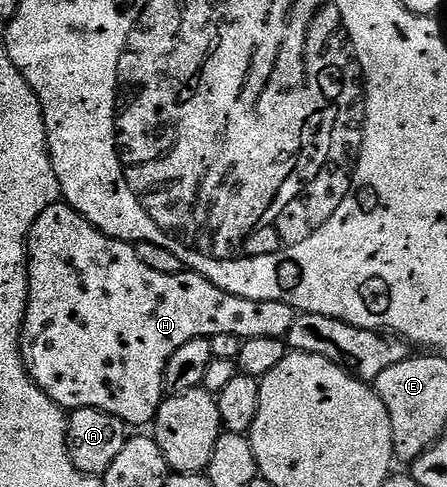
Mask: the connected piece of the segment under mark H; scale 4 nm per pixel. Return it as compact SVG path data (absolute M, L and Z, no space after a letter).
M65 202L48 206L48 210L44 210L40 218L36 218L32 230L26 235L26 273L30 283L30 297L26 307L26 317L22 323L21 343L26 373L42 387L48 398L52 398L52 402L56 402L64 410L75 408L104 410L123 420L127 426L153 425L154 419L158 417L158 407L162 405L166 392L164 370L168 366L168 358L172 358L172 354L176 354L176 350L180 350L184 342L192 342L196 338L209 338L216 334L232 334L239 336L242 341L252 338L286 338L290 335L296 315L294 308L284 302L252 302L248 298L236 298L232 294L224 294L220 286L212 286L212 282L189 270L183 270L180 274L160 274L156 270L151 270L148 266L144 266L144 262L140 262L140 254L135 245L105 236L101 230L93 228L80 213Z

